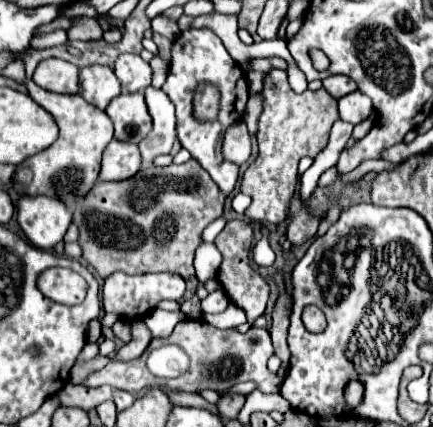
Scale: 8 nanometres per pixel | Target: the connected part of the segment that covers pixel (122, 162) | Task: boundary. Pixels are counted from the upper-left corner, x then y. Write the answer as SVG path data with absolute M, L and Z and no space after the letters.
M112 139L110 145L104 151L102 157L102 169L100 169L100 181L124 181L136 175L140 169L140 153L138 145L124 143L118 139Z

